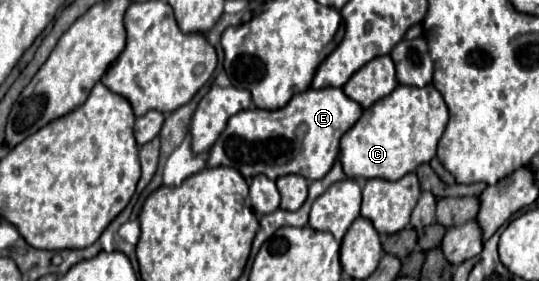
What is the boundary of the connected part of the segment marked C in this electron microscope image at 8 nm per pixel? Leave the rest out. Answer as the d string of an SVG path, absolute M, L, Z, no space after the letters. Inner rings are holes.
M398 85L388 97L376 101L372 107L364 109L358 123L348 129L340 141L340 161L344 167L344 173L350 179L388 179L396 181L404 177L406 173L416 171L418 165L428 163L436 155L436 147L440 137L444 135L444 129L448 125L448 105L440 91L434 85L426 87L410 87L410 85Z

